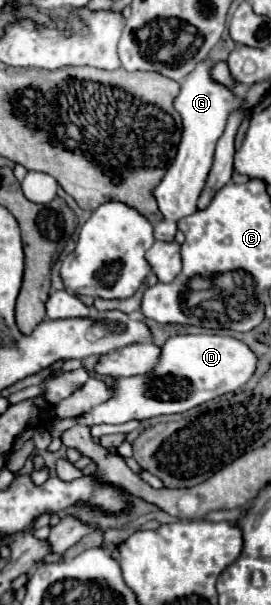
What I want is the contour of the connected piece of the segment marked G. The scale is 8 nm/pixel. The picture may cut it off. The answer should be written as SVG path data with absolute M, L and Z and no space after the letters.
M201 61L201 65L197 65L197 69L193 69L193 73L189 73L189 77L181 83L181 93L175 97L173 103L183 119L183 135L181 135L181 145L177 149L177 157L169 167L169 171L165 173L161 185L157 185L157 193L155 193L159 209L165 217L165 221L155 225L157 241L167 241L167 243L173 241L177 233L177 221L197 211L197 199L209 175L217 139L223 135L227 117L235 109L233 93L223 85L211 81L209 67L211 67L209 61Z

